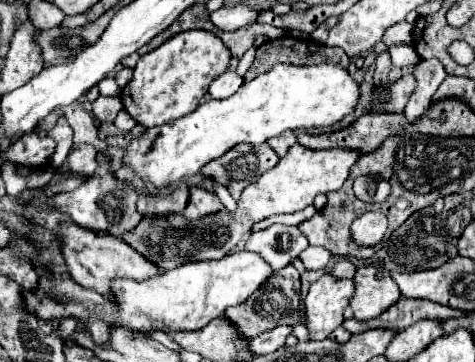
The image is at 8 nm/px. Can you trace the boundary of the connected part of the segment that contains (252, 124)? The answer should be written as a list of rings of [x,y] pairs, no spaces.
[[[278,63],[270,71],[242,83],[242,87],[226,99],[210,99],[196,111],[160,127],[146,129],[124,149],[122,165],[130,167],[136,177],[150,183],[152,189],[164,191],[182,179],[198,175],[200,169],[218,159],[238,143],[260,145],[288,129],[324,127],[348,115],[358,101],[358,83],[338,65],[284,65]]]

